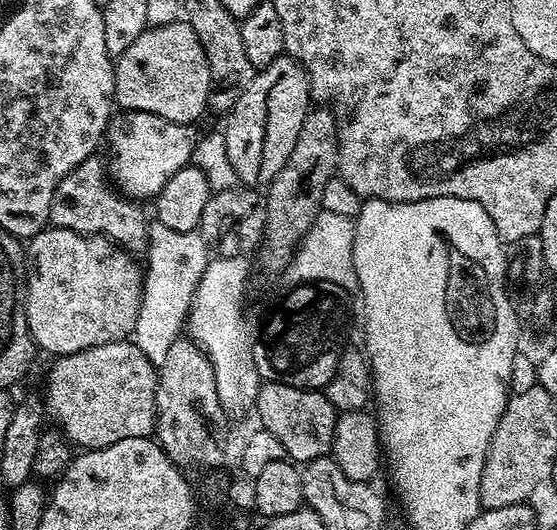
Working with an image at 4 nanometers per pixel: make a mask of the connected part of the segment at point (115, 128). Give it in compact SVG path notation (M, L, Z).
M150 112L113 113L106 129L106 147L112 153L110 178L116 189L133 200L155 199L162 184L192 162L192 154L198 145L196 128L187 122L162 122Z

